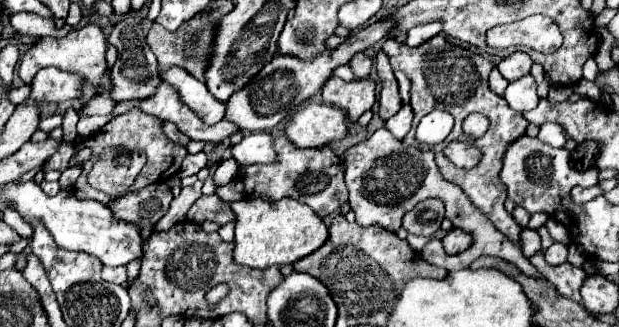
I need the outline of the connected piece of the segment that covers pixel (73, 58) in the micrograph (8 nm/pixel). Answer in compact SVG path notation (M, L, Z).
M88 23L86 27L82 29L72 29L66 37L62 39L52 39L52 37L44 37L40 39L36 45L32 45L20 59L20 67L18 67L18 75L20 79L30 85L34 75L38 73L38 69L42 67L58 67L58 69L64 69L64 71L78 71L86 77L86 87L84 87L84 93L80 97L82 103L86 103L88 99L96 97L98 93L102 91L110 91L110 75L106 73L106 37L102 33L100 27Z

